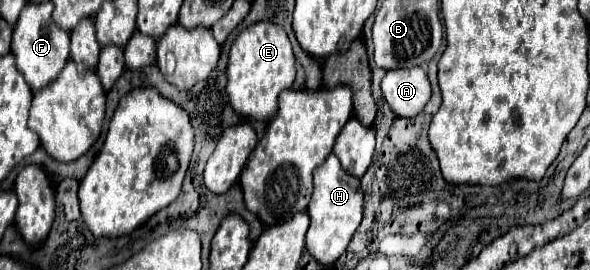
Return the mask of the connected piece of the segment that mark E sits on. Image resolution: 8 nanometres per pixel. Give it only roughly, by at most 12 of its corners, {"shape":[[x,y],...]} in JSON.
{"shape":[[273,22],[231,46],[227,96],[245,118],[271,120],[295,82],[295,56]]}

